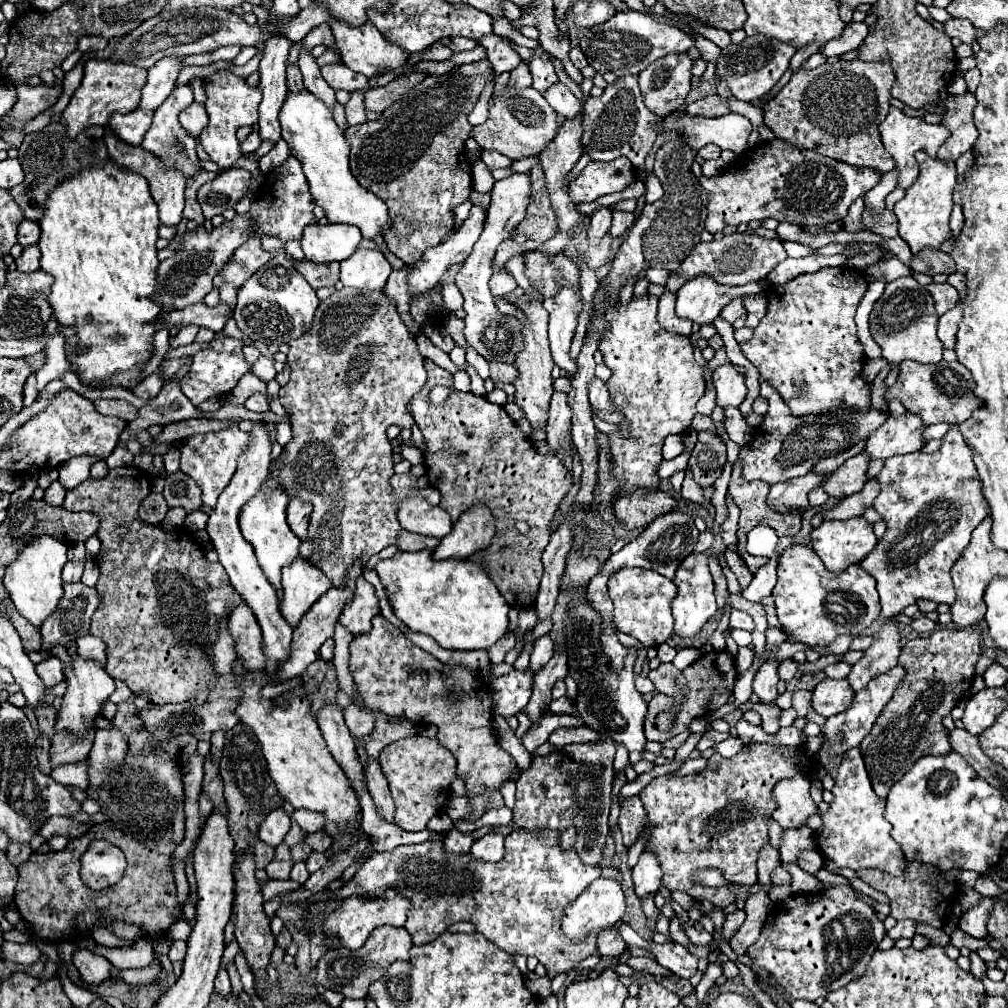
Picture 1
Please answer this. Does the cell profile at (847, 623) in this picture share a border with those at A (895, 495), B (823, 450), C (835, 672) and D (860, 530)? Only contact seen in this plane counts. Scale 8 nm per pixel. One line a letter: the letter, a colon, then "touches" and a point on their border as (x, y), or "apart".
A: touches (876, 587)
B: apart
C: apart
D: touches (825, 565)

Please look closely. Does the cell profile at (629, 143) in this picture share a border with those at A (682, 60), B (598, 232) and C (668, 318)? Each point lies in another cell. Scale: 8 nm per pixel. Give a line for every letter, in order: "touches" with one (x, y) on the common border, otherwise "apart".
A: touches (643, 100)
B: apart
C: apart

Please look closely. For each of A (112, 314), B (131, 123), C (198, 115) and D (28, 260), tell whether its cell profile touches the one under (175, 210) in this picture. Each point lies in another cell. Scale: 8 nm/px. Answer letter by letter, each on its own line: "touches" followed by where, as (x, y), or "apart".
A: touches (147, 184)
B: touches (121, 139)
C: apart
D: apart

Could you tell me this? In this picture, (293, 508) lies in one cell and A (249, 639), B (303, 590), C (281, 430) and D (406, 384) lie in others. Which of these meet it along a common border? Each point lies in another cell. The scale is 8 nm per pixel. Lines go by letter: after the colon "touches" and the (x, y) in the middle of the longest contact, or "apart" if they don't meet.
A: apart
B: apart
C: apart
D: touches (310, 514)

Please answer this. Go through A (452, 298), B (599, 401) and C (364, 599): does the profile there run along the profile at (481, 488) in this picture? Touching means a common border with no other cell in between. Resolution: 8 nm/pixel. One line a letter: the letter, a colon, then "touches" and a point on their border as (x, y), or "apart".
A: apart
B: apart
C: apart

